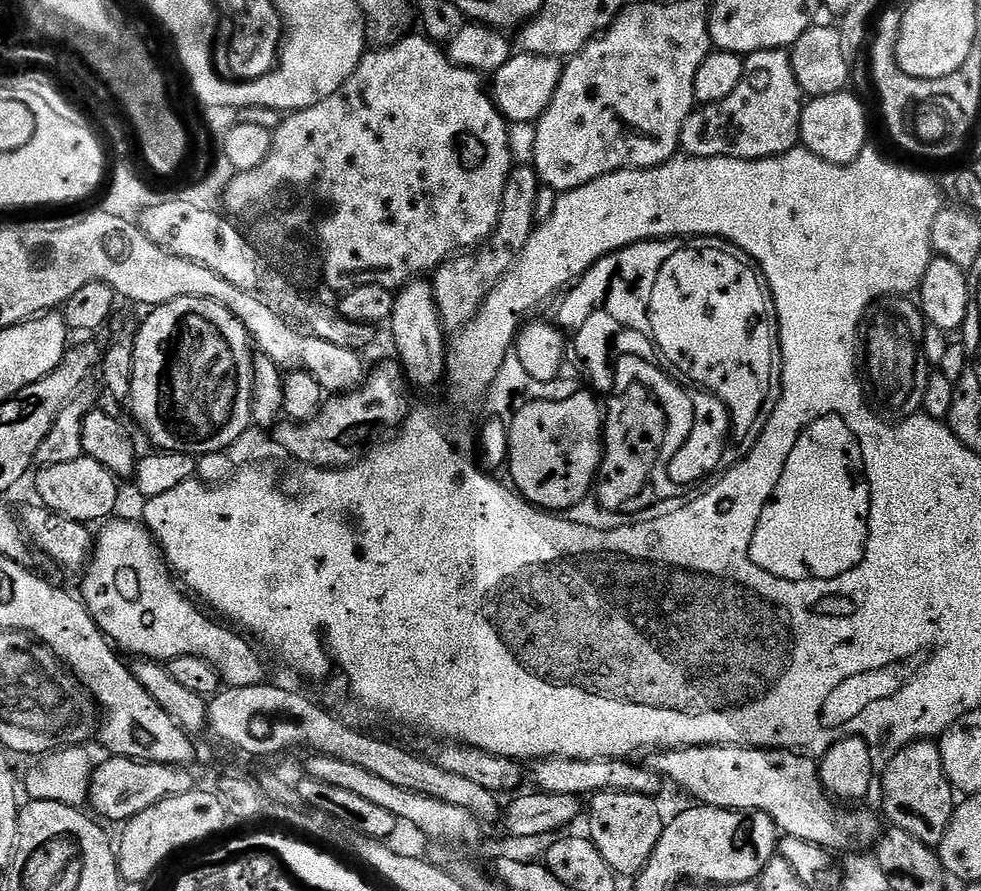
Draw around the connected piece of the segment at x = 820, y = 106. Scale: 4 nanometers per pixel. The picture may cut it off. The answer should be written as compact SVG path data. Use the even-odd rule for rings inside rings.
M845 90L829 96L813 96L805 103L800 115L800 144L831 164L853 164L869 143L864 104L850 93Z

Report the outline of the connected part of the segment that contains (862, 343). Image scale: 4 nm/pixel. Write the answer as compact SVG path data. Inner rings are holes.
M880 298L868 307L860 321L858 337L858 375L869 405L874 406L885 421L899 422L917 415L923 409L926 382L930 365L924 359L924 329L926 321L923 312L908 298Z

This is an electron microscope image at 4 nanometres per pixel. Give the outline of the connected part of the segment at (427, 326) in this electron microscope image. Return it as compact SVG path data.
M416 278L407 282L395 295L396 300L388 329L393 336L394 351L404 369L405 379L422 389L430 390L443 381L447 371L447 343L439 318L439 307L433 298L429 281Z

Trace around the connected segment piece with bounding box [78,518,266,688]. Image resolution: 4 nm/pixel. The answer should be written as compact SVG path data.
M109 519L101 527L105 528L100 536L98 532L95 537L92 555L82 572L84 581L78 589L88 612L109 641L121 653L129 652L132 658L157 662L179 656L202 658L214 666L221 681L230 688L265 683L259 654L239 631L220 623L207 611L199 612L191 604L193 601L178 587L160 545L143 523L116 519Z

